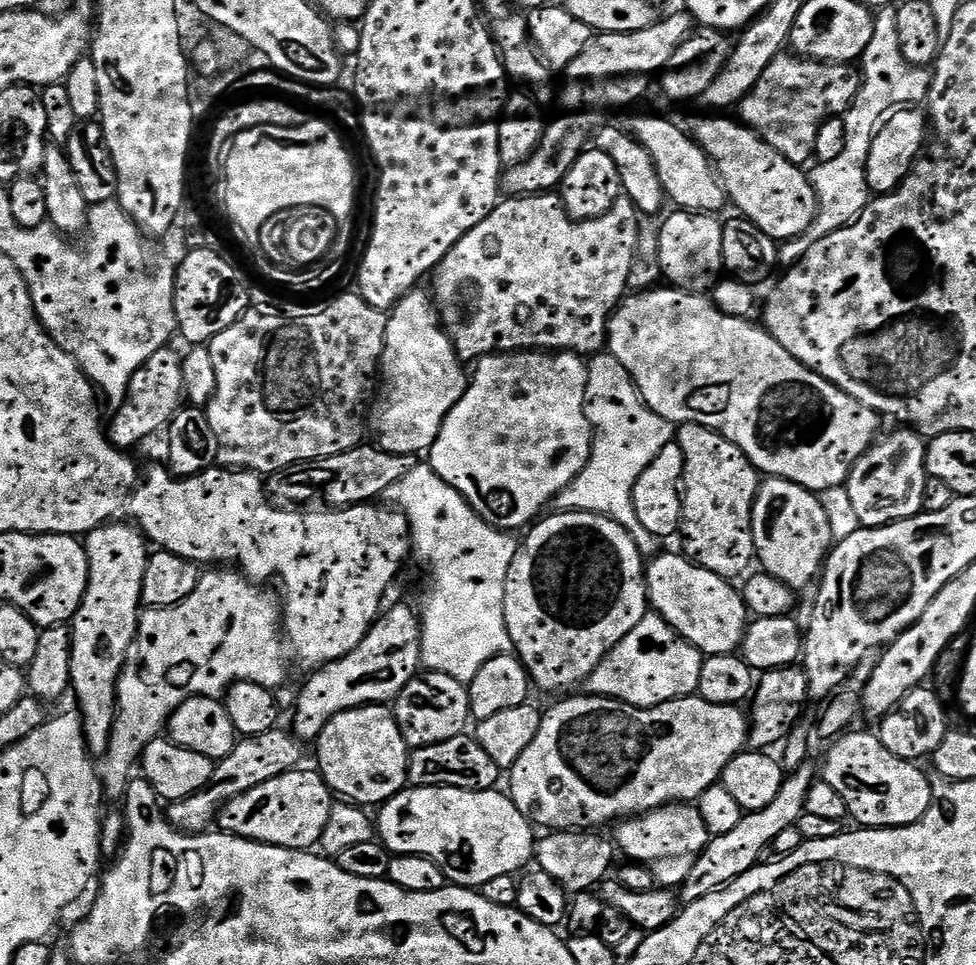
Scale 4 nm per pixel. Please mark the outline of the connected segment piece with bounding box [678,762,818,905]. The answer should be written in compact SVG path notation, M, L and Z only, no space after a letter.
M805 763L792 775L785 779L782 790L778 790L778 798L766 806L766 810L758 810L741 815L738 826L734 830L728 831L721 836L712 836L704 848L697 861L694 862L693 869L685 878L678 896L685 905L693 904L698 898L702 898L711 892L717 892L719 888L724 888L730 881L738 879L742 874L746 874L751 868L755 868L760 863L762 850L770 846L770 841L782 830L794 828L800 817L805 814L806 794L810 794L810 786L817 779L818 772L811 768L811 763Z

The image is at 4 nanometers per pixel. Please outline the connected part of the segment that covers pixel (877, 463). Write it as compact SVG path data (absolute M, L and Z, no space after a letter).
M904 430L908 432L896 432L889 440L881 439L879 443L870 449L862 458L858 458L858 462L852 467L852 473L848 476L848 483L846 485L848 493L850 494L850 503L854 506L854 510L858 513L858 522L861 526L866 528L881 528L887 524L893 524L899 520L908 520L911 516L918 516L922 511L922 490L926 486L929 474L924 463L926 462L926 440L919 432L915 430Z

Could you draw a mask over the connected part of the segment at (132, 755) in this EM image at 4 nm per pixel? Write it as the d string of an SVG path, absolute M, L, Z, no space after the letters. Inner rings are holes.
M208 570L203 573L198 582L198 586L194 590L194 594L190 594L190 598L186 598L182 602L178 602L174 606L169 608L150 608L147 609L140 617L140 627L136 633L136 642L134 645L134 654L129 655L128 663L124 665L124 674L120 677L120 687L118 689L118 711L116 713L116 725L112 727L112 741L108 744L108 751L106 753L106 760L109 760L112 763L112 776L116 780L121 780L121 782L127 781L129 779L130 773L128 773L128 764L135 765L139 761L140 757L144 755L144 748L150 746L150 742L154 739L157 739L167 729L169 720L172 719L172 715L175 714L178 709L180 709L184 703L190 698L195 696L210 696L213 698L220 698L227 693L228 689L232 687L233 684L241 684L242 682L254 682L258 686L266 686L267 688L276 690L279 689L279 684L283 682L284 679L288 676L288 664L284 661L284 648L286 652L286 644L282 639L282 604L278 599L277 593L275 591L267 592L269 589L267 587L261 586L248 579L243 572L239 570Z

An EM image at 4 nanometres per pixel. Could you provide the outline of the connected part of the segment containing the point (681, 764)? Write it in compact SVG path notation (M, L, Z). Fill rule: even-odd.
M572 694L567 698L560 698L556 705L553 706L549 712L545 711L540 717L540 725L538 726L538 735L535 736L534 742L530 742L530 746L526 746L526 750L522 750L522 758L518 758L518 762L514 762L514 766L510 769L510 776L512 776L512 789L510 795L514 806L518 806L518 810L522 810L522 814L527 820L531 820L537 829L555 830L558 832L575 832L577 830L600 830L603 824L608 824L611 820L613 822L623 821L625 818L644 816L648 812L654 811L656 808L661 808L668 804L679 804L681 802L696 802L699 801L700 796L706 790L710 790L723 777L726 766L736 757L740 752L745 751L746 745L749 743L749 717L746 715L743 707L735 704L707 704L706 701L698 694L694 696L683 696L677 700L671 700L665 704L659 704L653 708L635 708L629 704L623 704L620 700L612 700L608 696L594 696L591 694L583 694L584 696L576 696L580 694Z

